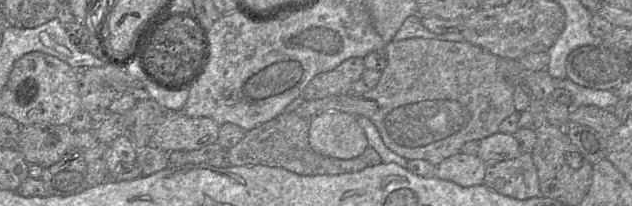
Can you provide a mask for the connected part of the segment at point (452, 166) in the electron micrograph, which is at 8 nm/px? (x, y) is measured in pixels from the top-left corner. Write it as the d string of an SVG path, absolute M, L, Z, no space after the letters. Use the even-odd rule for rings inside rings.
M457 154L436 166L435 177L451 181L462 187L484 183L486 163L477 155Z

